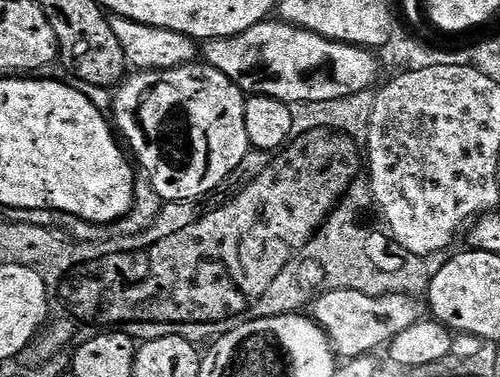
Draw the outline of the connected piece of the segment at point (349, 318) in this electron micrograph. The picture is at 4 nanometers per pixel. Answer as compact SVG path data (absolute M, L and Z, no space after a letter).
M352 291L322 292L324 295L315 303L313 318L319 328L326 333L340 360L360 359L362 355L375 353L378 347L386 348L397 337L397 333L409 329L409 325L419 322L421 303L409 295L382 295L373 297Z

